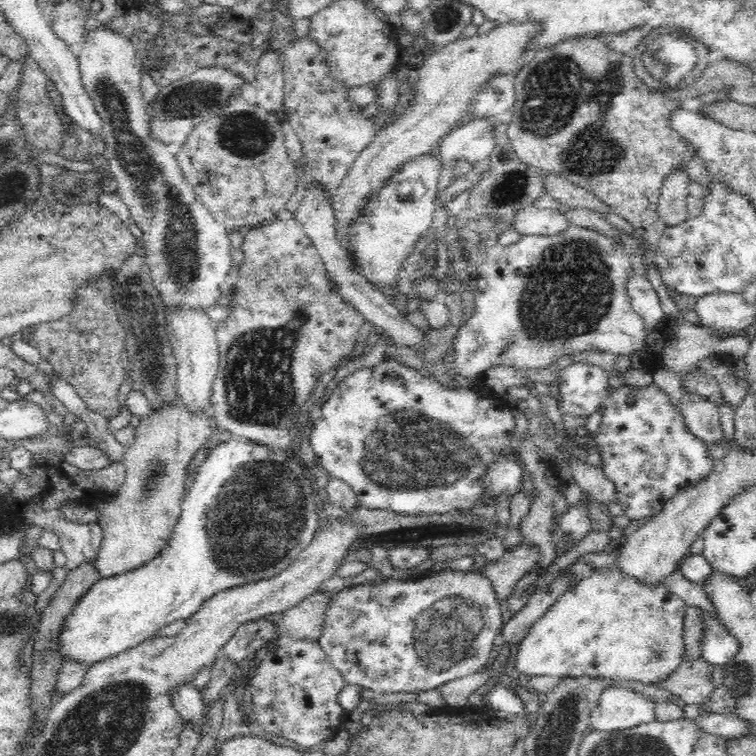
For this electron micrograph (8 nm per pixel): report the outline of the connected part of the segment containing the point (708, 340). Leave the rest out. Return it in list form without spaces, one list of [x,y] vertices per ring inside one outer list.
[[[604,214],[608,222],[616,225],[621,231],[627,232],[627,234],[631,234],[635,238],[642,239],[640,245],[643,247],[643,256],[645,256],[645,275],[648,278],[648,281],[652,284],[654,290],[658,294],[658,299],[660,299],[660,307],[664,314],[672,322],[672,330],[673,330],[673,339],[668,339],[663,346],[662,353],[662,362],[666,364],[667,370],[670,372],[674,372],[676,376],[678,374],[684,374],[689,371],[692,367],[697,366],[698,362],[702,362],[705,358],[712,356],[712,354],[719,353],[727,353],[728,356],[735,356],[736,358],[744,358],[746,353],[748,352],[749,346],[751,345],[751,341],[744,337],[743,333],[739,333],[734,337],[726,337],[725,339],[720,339],[715,336],[712,332],[709,332],[706,328],[703,328],[700,325],[692,324],[687,321],[678,306],[674,301],[672,301],[670,295],[667,292],[667,288],[664,285],[664,282],[661,280],[661,276],[658,272],[654,264],[654,258],[656,253],[650,249],[649,244],[642,238],[642,233],[639,228],[634,227],[630,221],[626,220],[624,217],[618,214]]]

